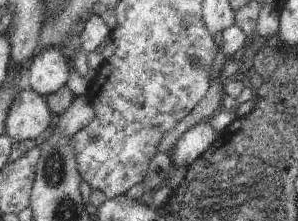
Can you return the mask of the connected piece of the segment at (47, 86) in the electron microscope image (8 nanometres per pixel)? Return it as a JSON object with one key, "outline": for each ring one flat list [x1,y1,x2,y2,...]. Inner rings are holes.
{"outline":[[44,48,31,59,27,70,27,86,42,98,58,92,69,82,71,64,62,56,58,48]]}

